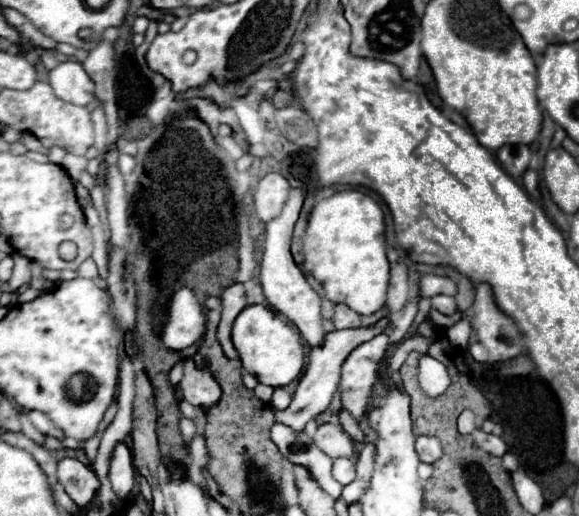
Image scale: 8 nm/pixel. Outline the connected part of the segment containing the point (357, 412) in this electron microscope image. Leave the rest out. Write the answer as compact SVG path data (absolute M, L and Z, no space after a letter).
M381 333L375 339L359 345L343 363L339 383L341 403L357 421L361 421L371 407L371 391L381 375L387 351L389 337Z

